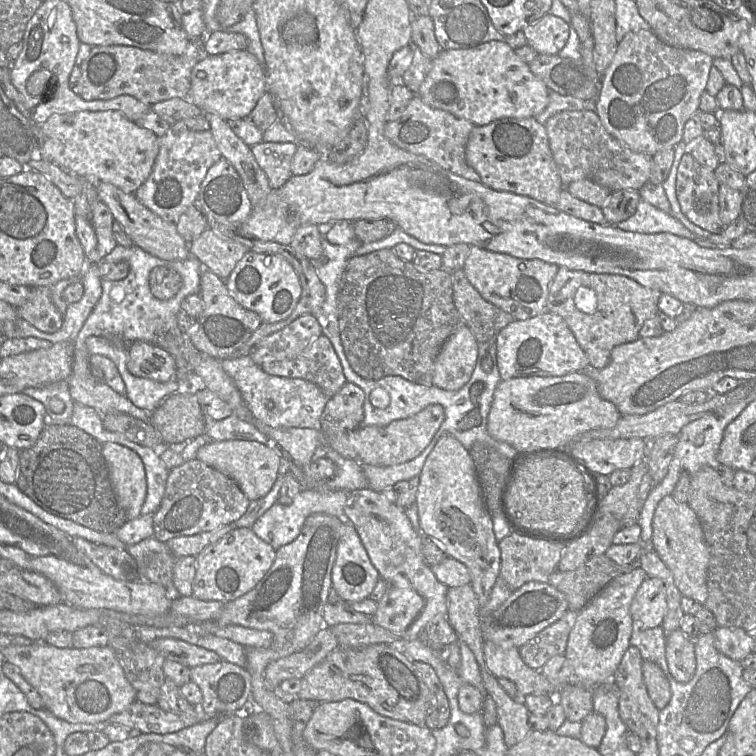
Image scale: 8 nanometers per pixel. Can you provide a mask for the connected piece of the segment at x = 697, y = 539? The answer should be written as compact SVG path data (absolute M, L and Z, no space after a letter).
M672 495L665 496L658 503L652 520L651 547L671 571L681 595L704 605L708 597L710 554L700 521L687 503L677 502Z

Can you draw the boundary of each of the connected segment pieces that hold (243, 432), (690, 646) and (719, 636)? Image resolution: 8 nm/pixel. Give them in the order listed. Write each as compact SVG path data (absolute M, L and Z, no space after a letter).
M235 414L222 420L208 420L206 435L215 441L246 440L270 444L270 440L253 423L241 420Z
M681 629L666 636L666 661L674 679L688 683L696 671L694 640L688 638Z
M717 627L713 633L717 650L732 660L741 661L753 652L754 640L749 631L736 627Z

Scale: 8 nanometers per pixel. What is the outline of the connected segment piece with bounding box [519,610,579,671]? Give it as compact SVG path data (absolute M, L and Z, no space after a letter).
M568 610L559 620L537 633L519 648L524 663L532 669L541 671L550 658L564 654L578 612Z

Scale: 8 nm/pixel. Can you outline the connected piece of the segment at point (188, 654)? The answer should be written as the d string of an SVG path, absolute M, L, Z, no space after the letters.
M159 638L149 643L150 647L166 660L178 662L188 668L216 663L220 656L211 650L174 638Z

